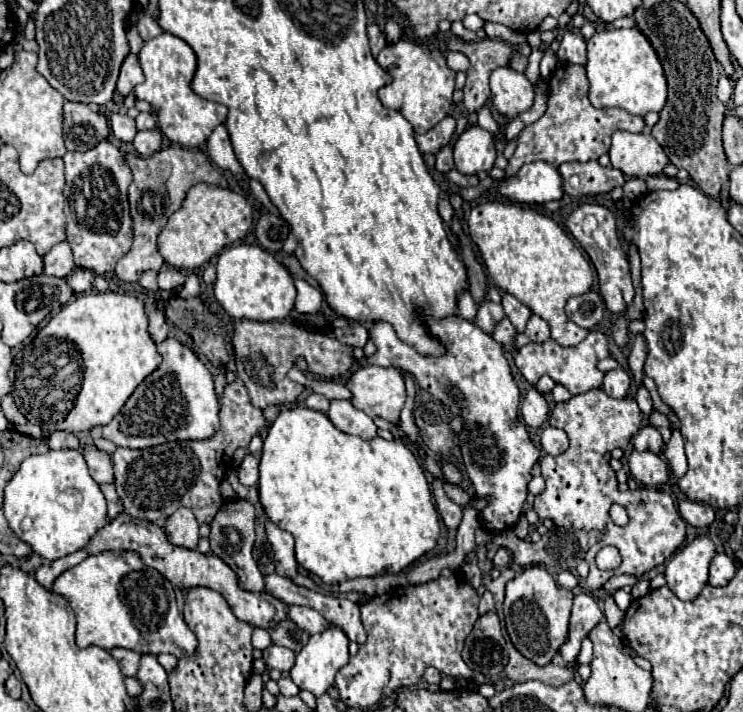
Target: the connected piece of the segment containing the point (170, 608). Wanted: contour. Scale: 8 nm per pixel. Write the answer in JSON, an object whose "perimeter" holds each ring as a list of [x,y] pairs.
{"perimeter":[[[106,551],[106,553],[86,557],[82,563],[64,571],[54,581],[52,593],[62,595],[70,603],[76,615],[76,621],[78,621],[76,623],[76,645],[80,649],[86,649],[90,645],[102,647],[106,651],[114,647],[124,647],[136,653],[152,653],[152,655],[170,653],[174,657],[188,657],[196,651],[196,635],[190,631],[186,621],[180,617],[172,583],[156,569],[144,565],[142,559],[134,551],[122,551],[122,553]]]}

